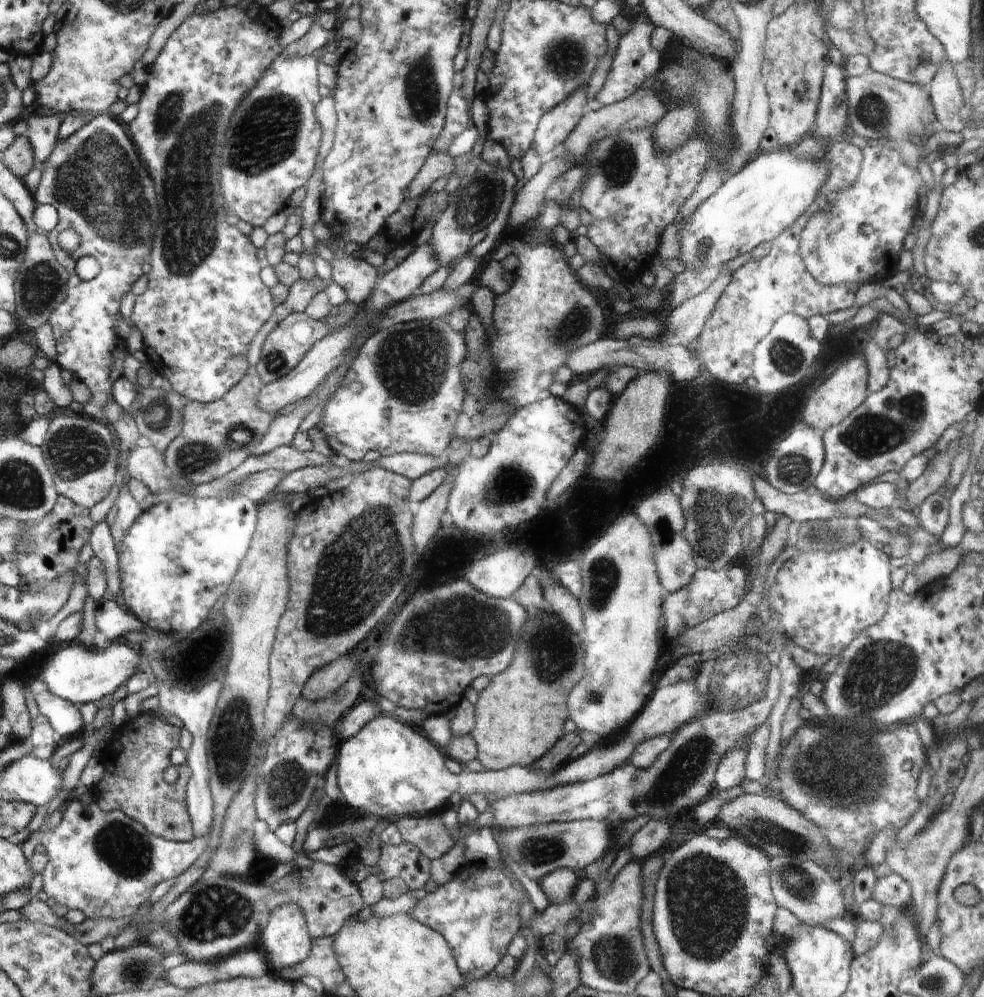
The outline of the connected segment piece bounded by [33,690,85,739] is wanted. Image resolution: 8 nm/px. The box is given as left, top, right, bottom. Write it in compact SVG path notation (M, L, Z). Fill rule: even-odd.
M48 690L33 693L33 696L39 712L47 717L57 737L72 739L84 733L85 727L80 711L74 708L71 701L54 696Z

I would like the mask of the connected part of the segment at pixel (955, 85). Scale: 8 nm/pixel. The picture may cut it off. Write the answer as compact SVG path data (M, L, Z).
M944 60L927 88L934 104L936 119L942 124L942 129L960 131L962 120L958 115L958 108L964 106L964 97L950 60Z

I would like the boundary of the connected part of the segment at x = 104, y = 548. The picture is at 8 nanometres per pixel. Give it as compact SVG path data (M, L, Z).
M106 521L96 523L89 542L94 556L98 557L104 564L108 592L112 596L118 597L121 592L118 552L108 525Z

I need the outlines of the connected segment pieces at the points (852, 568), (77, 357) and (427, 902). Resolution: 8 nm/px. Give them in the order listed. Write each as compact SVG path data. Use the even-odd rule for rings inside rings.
M868 539L856 540L834 552L795 551L787 561L785 568L780 568L777 572L780 588L778 596L772 598L769 610L771 620L781 620L786 636L794 644L820 656L840 656L862 630L880 622L886 614L891 591L890 573L893 567L890 565L890 556L877 550L875 544Z
M99 114L92 116L91 120L88 120L87 123L77 130L70 136L70 138L66 138L66 140L57 141L56 146L54 146L54 150L52 150L52 154L48 156L48 158L39 165L42 176L36 189L33 198L35 202L43 205L53 206L58 211L58 224L50 231L45 233L46 238L48 238L48 242L50 242L52 250L54 251L56 260L66 268L66 272L68 272L68 282L66 289L66 298L64 298L64 302L62 304L58 304L54 310L52 310L52 314L50 314L50 318L48 322L50 326L53 328L53 337L56 340L56 363L62 368L66 370L70 370L74 377L77 377L79 380L82 380L84 384L88 387L92 394L91 400L80 407L81 413L90 418L98 418L98 422L109 422L109 420L105 416L104 406L109 403L114 402L114 382L118 382L120 380L120 376L122 376L122 360L126 360L124 358L124 350L126 350L126 346L124 348L120 348L120 344L118 344L118 336L116 336L117 323L118 323L118 308L120 308L120 304L122 304L122 296L124 294L128 294L130 292L130 286L132 286L132 282L136 282L138 280L138 276L142 274L142 262L146 260L146 258L150 258L152 254L152 243L154 242L154 235L156 234L156 230L154 228L158 228L158 204L156 204L156 198L154 198L154 184L152 184L152 180L150 180L150 176L148 176L148 172L144 170L144 166L142 166L142 162L140 162L140 158L138 158L138 154L136 154L136 150L134 150L134 146L132 146L132 142L128 140L128 136L126 136L126 132L124 132L124 128L120 126L120 122L116 122L116 119L110 118L110 116L106 116L106 114ZM67 228L71 228L80 236L80 246L72 252L72 254L66 254L62 248L60 248L60 244L58 244L58 234ZM82 256L94 256L96 260L98 260L98 264L100 264L100 274L93 278L92 280L82 280L82 278L78 278L78 274L76 274L76 260L78 258L82 258Z
M464 864L448 884L439 885L435 892L427 893L416 902L416 906L410 910L409 917L436 930L444 938L456 958L456 964L461 974L466 979L480 980L495 970L498 962L502 960L502 956L507 954L510 941L520 932L518 904L524 894L527 892L518 881L518 875L508 871L503 872L502 868L492 870L492 868L484 869L476 865Z

